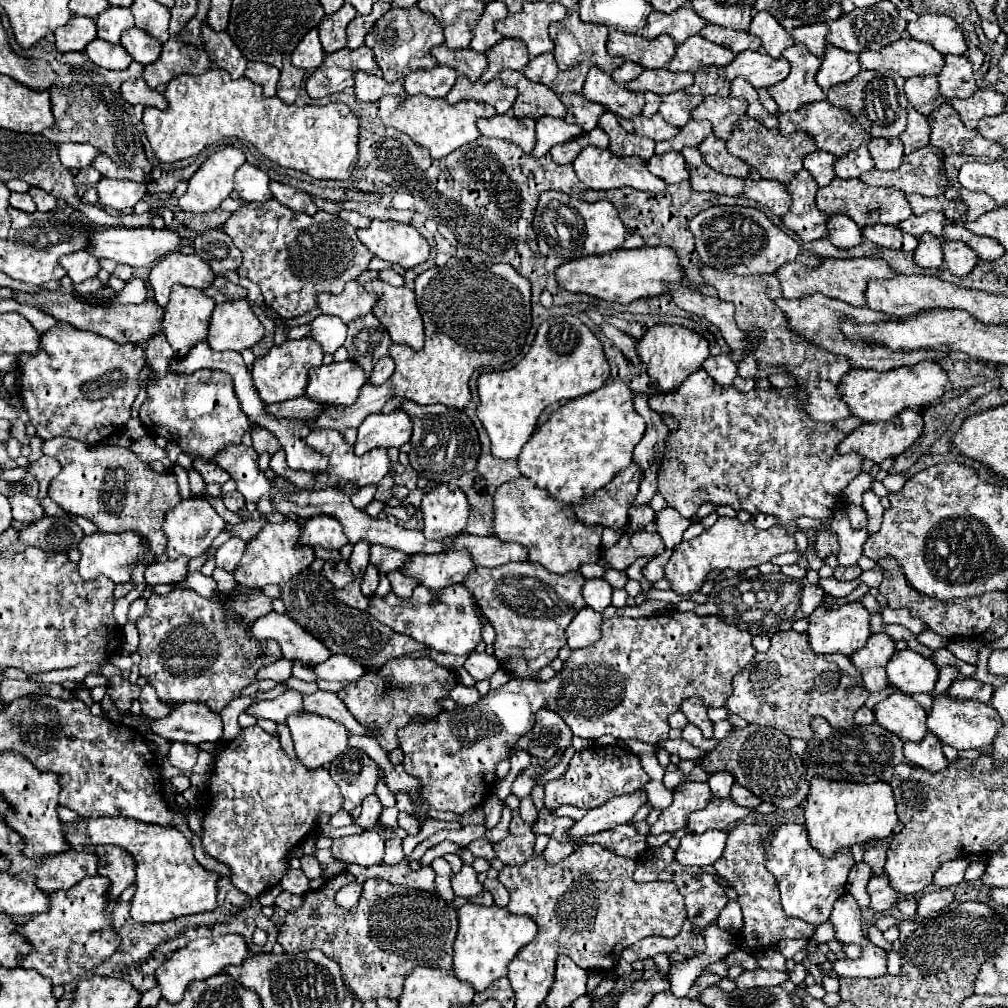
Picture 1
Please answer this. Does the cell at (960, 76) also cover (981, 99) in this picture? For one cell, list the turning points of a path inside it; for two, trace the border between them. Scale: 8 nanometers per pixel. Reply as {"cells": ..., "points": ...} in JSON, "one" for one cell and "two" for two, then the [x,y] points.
{"cells":"two","points":[[950,102],[952,100],[955,100],[956,98],[966,99],[967,97],[970,97],[974,93],[974,90],[976,90],[976,88]]}

